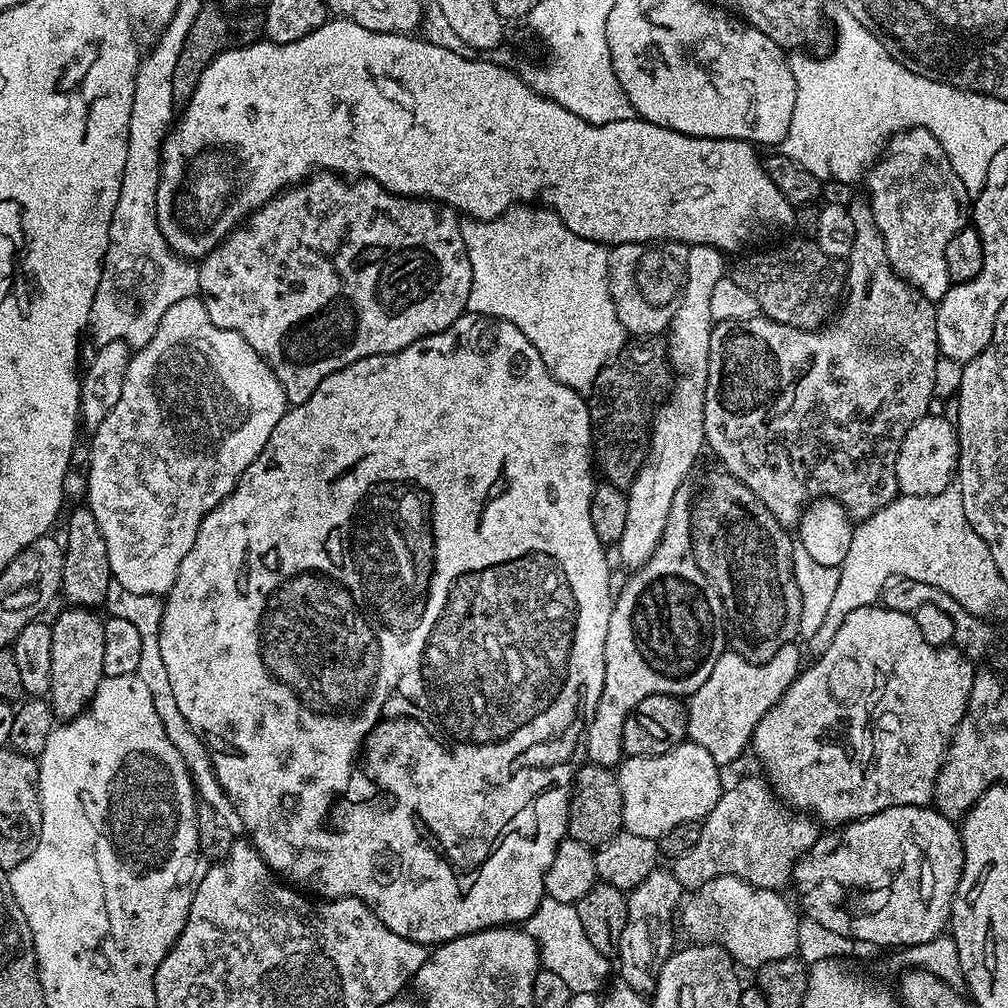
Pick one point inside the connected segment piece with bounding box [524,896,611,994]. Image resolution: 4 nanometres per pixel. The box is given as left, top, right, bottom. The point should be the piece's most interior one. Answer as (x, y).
(565, 949)

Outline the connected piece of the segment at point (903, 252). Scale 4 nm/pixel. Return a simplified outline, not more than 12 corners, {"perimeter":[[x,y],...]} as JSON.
{"perimeter":[[930,130],[868,169],[893,270],[927,300],[953,285],[946,246],[970,194]]}

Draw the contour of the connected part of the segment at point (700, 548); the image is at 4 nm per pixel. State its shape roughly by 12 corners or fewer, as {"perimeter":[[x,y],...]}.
{"perimeter":[[717,471],[692,553],[731,651],[761,664],[800,636],[789,529]]}

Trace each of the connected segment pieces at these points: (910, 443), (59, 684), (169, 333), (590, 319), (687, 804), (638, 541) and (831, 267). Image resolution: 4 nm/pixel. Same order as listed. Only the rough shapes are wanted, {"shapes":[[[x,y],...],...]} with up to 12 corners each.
{"shapes":[[[922,417],[902,438],[896,477],[906,496],[953,483],[956,425]],[[99,611],[51,621],[52,713],[81,716],[105,678]],[[200,296],[91,433],[113,581],[167,597],[290,405]],[[543,206],[465,219],[467,311],[587,393],[626,333],[609,249]],[[685,742],[620,761],[623,831],[703,821],[721,765]],[[694,244],[668,323],[674,379],[627,488],[624,568],[652,557],[705,451],[710,298],[725,253]],[[815,239],[741,255],[730,275],[767,319],[815,330],[846,268]]]}

